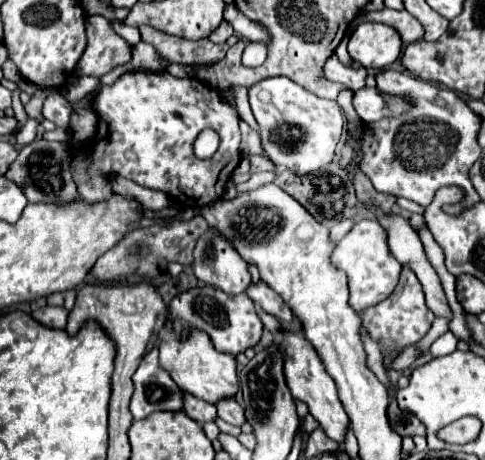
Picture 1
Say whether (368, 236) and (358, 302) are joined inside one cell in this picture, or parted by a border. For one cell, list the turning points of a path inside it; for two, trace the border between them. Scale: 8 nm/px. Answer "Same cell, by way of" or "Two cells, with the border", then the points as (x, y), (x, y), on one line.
Same cell, by way of (356, 300)

